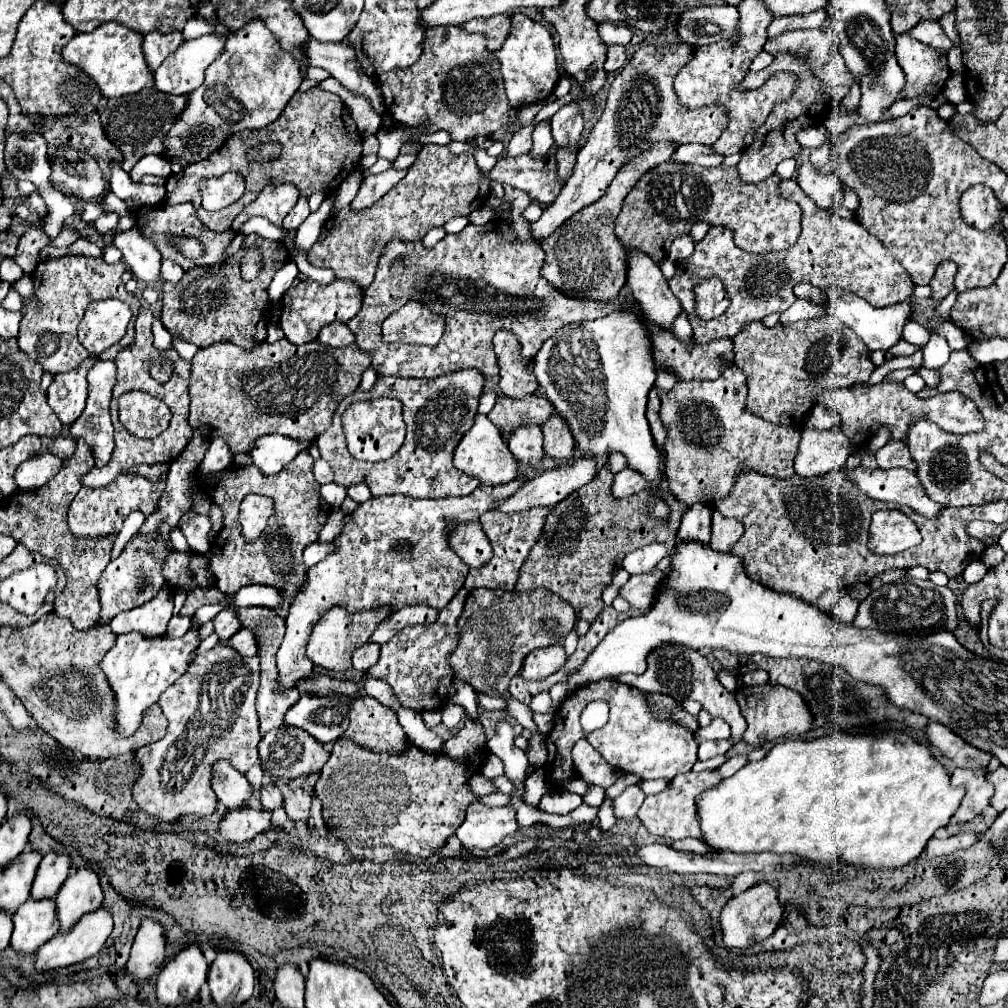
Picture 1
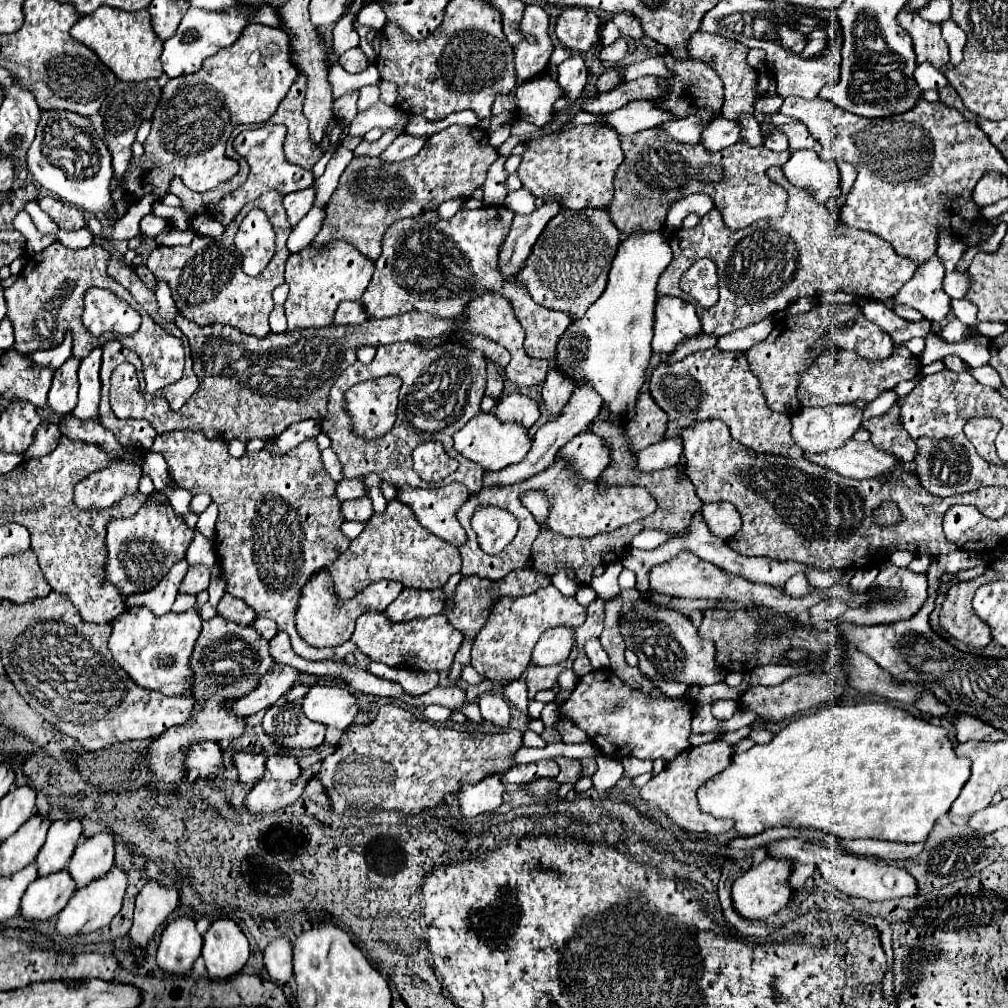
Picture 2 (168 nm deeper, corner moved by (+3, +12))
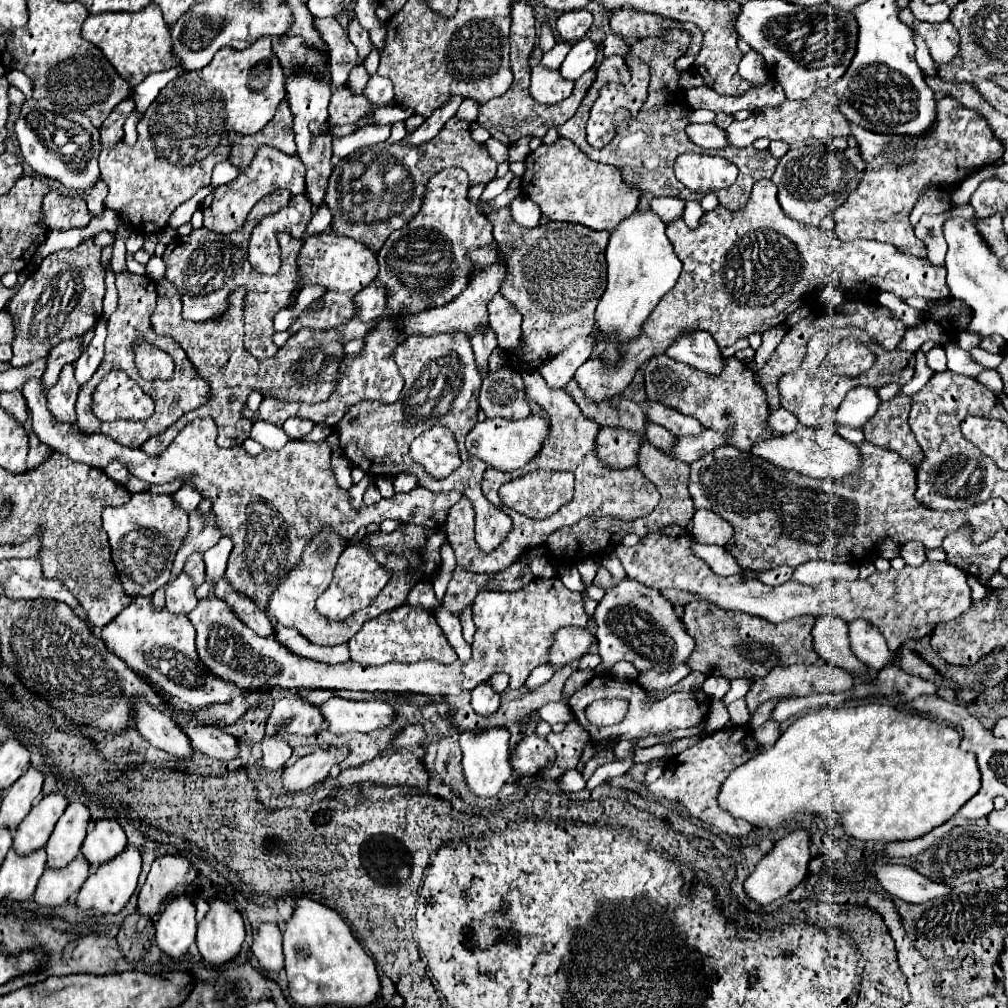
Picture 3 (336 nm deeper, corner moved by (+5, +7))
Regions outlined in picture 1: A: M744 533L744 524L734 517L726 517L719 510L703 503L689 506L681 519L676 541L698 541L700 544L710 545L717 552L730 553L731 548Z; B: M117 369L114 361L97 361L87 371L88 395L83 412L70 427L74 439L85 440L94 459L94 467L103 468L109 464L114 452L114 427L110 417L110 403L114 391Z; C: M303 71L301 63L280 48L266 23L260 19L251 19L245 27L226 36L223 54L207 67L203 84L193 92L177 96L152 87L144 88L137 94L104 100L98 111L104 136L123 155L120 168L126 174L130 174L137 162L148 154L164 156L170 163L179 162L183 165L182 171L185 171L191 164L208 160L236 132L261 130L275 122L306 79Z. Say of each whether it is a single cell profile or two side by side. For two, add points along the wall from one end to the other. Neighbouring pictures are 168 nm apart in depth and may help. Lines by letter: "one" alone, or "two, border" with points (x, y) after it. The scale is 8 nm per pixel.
A: two, border (713, 508), (711, 510), (709, 526), (711, 530), (710, 544)
B: one
C: two, border (186, 95), (185, 106), (170, 124), (162, 139), (164, 155)

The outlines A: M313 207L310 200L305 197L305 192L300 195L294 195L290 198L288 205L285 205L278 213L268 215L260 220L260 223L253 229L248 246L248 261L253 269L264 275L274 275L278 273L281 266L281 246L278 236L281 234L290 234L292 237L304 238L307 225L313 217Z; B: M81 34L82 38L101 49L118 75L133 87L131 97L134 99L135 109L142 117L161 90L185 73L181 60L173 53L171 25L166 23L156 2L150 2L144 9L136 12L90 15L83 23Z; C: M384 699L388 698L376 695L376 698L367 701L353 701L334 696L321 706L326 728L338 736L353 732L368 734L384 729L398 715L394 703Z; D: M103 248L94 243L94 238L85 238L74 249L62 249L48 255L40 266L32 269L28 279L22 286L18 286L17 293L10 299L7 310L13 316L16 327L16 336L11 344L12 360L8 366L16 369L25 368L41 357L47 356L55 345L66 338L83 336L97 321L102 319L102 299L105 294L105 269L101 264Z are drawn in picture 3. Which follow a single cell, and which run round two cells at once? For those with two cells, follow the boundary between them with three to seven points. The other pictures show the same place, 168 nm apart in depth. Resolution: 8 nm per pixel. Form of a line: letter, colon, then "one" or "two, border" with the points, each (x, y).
A: one
B: two, border (180, 66), (176, 65), (154, 71), (133, 88)
C: one
D: one

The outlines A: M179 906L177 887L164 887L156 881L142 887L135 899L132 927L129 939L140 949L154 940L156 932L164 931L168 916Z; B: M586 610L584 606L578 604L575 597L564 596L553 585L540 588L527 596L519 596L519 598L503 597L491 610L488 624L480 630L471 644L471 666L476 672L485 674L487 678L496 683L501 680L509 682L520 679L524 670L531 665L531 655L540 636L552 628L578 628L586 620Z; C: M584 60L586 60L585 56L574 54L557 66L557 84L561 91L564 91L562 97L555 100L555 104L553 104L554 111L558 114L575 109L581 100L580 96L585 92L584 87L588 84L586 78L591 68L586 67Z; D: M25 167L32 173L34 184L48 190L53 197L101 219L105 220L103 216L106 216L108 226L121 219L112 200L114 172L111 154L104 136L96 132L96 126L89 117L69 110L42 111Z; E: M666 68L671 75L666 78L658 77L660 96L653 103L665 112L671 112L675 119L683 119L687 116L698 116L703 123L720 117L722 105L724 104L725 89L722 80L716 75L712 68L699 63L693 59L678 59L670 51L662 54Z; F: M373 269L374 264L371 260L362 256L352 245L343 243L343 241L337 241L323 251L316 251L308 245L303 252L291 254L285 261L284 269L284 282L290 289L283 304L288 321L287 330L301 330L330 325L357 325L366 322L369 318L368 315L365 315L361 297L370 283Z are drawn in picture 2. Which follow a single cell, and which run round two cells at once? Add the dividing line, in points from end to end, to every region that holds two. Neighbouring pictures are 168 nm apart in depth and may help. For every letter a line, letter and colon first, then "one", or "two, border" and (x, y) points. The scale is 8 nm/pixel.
A: one
B: one
C: one
D: one
E: one
F: two, border (360, 301), (342, 301), (333, 312), (333, 324)

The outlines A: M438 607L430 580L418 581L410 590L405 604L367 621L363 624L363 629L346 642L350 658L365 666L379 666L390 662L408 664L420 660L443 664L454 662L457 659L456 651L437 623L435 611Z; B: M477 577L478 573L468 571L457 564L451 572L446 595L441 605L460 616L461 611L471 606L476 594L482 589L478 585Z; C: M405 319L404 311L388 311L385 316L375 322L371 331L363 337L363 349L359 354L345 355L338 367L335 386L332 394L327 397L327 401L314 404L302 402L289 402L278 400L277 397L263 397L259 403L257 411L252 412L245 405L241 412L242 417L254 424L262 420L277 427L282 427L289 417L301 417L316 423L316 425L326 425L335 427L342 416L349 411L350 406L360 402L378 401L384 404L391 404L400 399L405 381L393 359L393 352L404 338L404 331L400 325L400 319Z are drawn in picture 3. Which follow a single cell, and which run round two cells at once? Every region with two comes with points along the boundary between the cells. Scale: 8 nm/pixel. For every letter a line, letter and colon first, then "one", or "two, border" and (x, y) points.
A: two, border (405, 604), (419, 605), (434, 612)
B: one
C: one

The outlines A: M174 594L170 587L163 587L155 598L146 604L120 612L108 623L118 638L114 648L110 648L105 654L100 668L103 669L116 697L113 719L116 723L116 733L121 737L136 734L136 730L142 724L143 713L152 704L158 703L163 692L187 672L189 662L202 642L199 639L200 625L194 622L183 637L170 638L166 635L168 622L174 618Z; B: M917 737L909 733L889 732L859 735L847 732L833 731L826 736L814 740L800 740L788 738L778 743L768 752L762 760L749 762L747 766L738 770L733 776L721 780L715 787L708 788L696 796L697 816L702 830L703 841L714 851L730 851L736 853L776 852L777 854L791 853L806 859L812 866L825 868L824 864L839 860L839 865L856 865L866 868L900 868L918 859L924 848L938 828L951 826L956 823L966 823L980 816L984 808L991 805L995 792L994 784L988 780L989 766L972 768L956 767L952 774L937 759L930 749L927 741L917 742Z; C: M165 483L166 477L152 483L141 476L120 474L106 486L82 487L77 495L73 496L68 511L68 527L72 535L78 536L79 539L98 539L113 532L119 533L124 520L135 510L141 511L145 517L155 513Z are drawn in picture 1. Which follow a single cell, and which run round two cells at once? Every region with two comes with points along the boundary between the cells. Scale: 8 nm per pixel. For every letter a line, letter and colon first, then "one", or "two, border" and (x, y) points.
A: two, border (118, 635), (130, 631), (148, 636), (165, 635)
B: two, border (951, 774), (950, 782), (965, 788), (951, 823)
C: one

